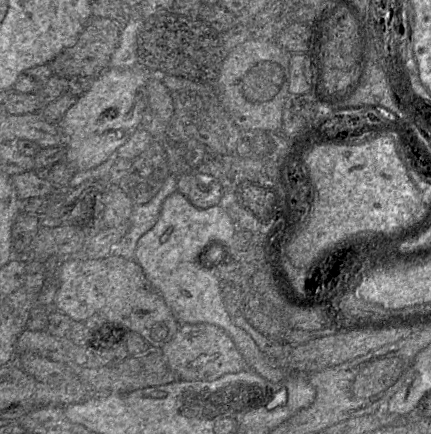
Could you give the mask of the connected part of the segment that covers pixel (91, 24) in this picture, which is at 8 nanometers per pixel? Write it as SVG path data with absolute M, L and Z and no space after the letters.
M91 17L86 23L78 41L58 54L50 65L53 74L70 78L72 76L97 77L109 64L120 38L121 26L109 17Z

